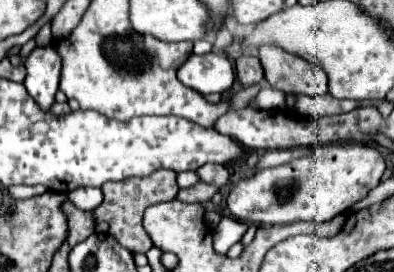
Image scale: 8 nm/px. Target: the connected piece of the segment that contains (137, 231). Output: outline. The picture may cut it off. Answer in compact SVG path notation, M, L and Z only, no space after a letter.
M156 170L150 176L144 178L130 178L122 182L106 182L102 186L104 192L104 202L94 210L96 212L96 222L108 222L110 230L108 234L116 236L124 248L132 248L132 252L148 252L152 248L152 240L148 232L142 226L142 216L144 210L152 204L160 202L170 202L178 194L178 184L176 184L176 172L172 170Z

